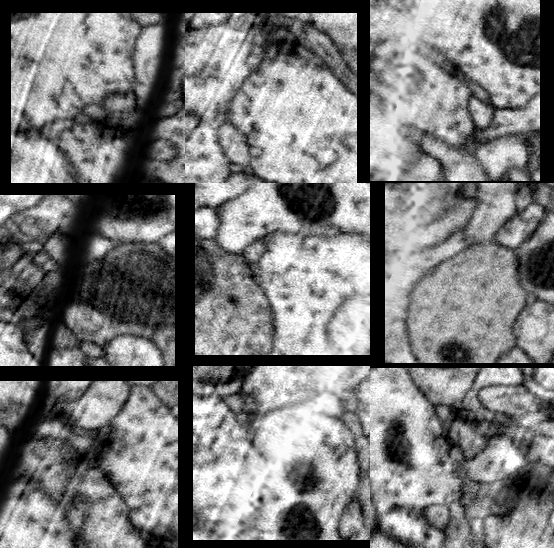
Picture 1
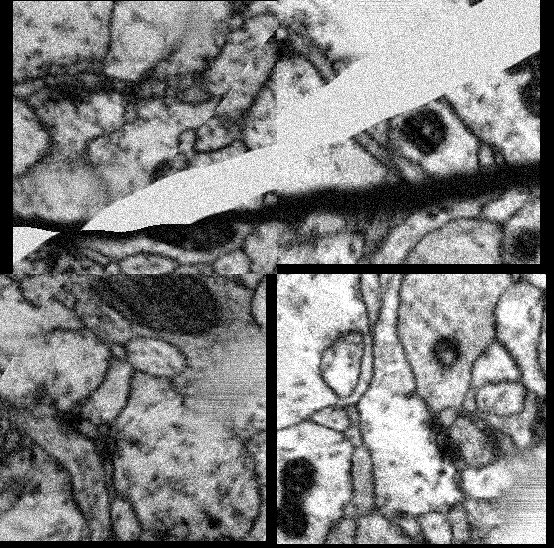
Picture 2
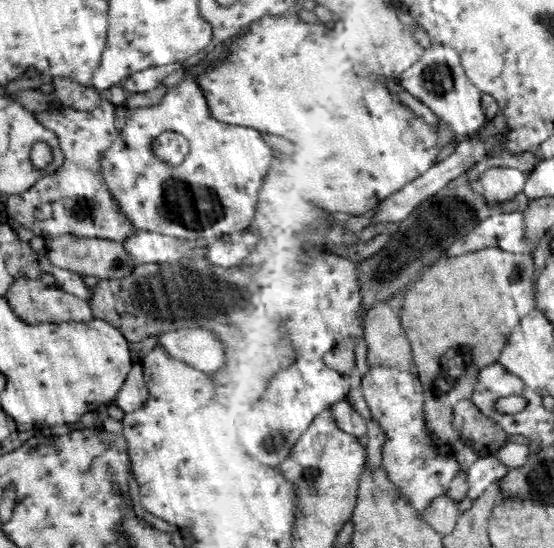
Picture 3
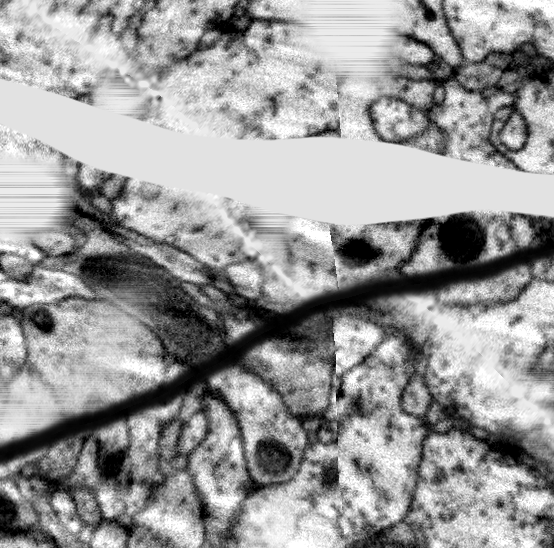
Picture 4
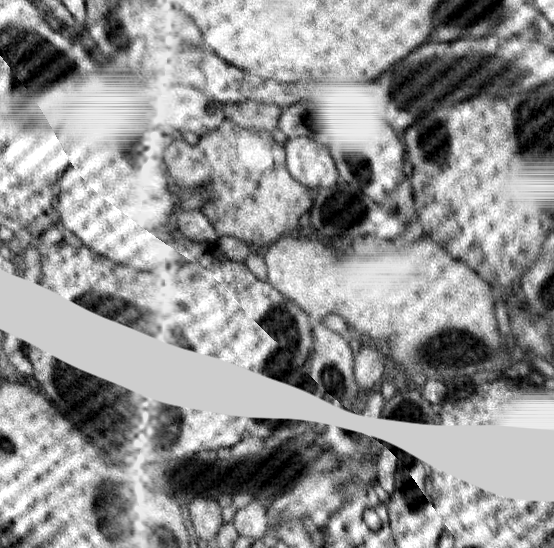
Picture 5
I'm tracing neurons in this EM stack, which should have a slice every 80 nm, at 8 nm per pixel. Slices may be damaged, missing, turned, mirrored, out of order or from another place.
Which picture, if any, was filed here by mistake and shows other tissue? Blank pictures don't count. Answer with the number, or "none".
5

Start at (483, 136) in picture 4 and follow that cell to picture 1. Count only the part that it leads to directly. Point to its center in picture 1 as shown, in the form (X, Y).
(101, 154)

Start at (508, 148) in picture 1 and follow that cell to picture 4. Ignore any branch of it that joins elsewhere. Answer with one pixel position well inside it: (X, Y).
(26, 65)

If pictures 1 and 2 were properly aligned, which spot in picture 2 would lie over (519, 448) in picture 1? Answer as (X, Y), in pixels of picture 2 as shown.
(522, 460)

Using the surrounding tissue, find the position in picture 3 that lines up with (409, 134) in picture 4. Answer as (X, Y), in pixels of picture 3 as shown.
(150, 163)

